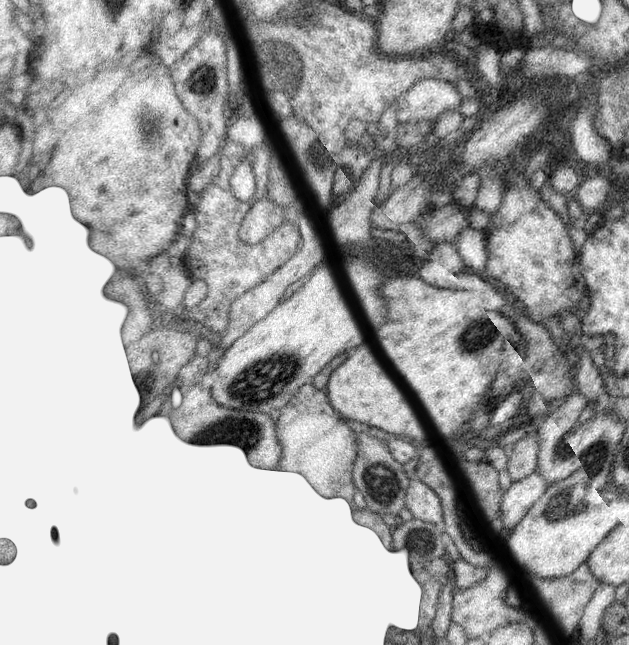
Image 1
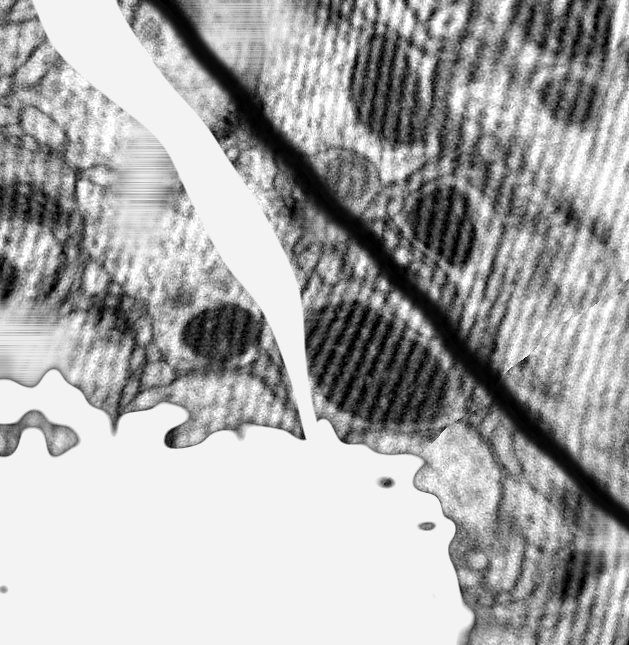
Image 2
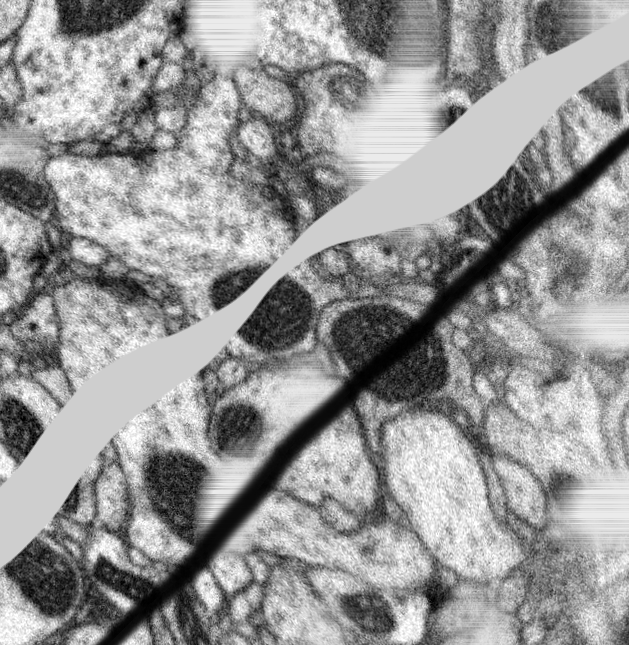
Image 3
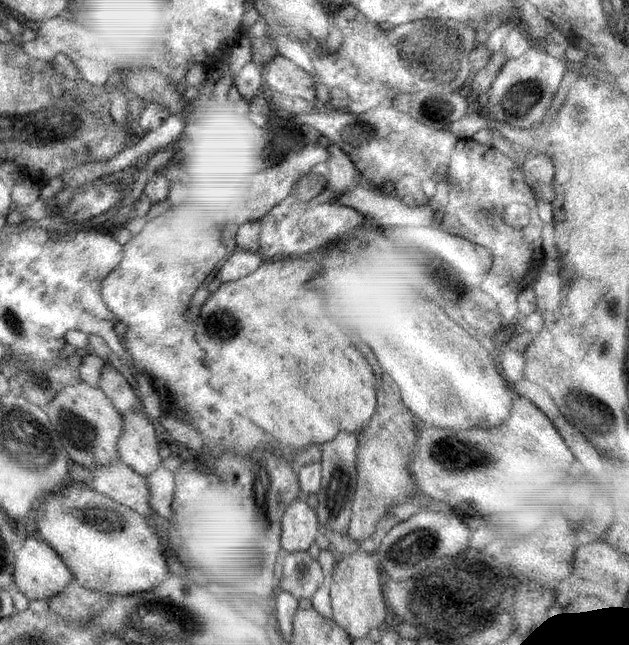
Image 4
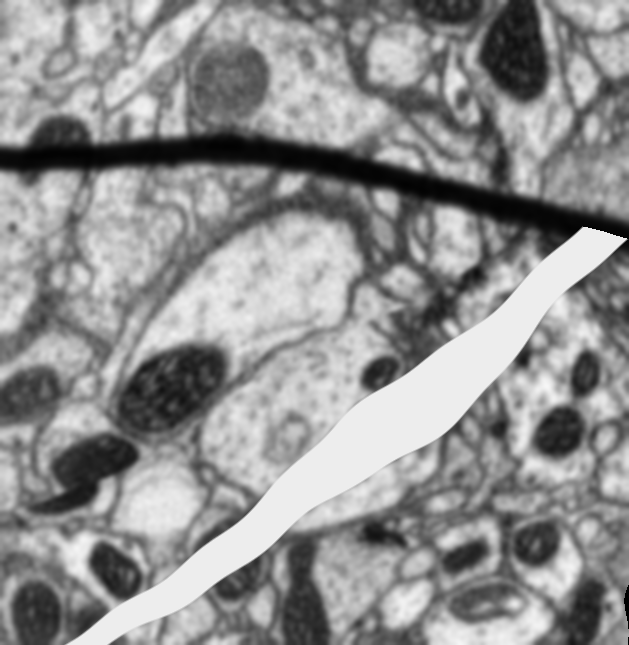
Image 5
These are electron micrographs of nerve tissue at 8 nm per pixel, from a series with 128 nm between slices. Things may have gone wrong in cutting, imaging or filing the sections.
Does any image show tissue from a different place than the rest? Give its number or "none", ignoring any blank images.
none

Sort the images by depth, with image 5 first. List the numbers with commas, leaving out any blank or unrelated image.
5, 1, 4, 2, 3

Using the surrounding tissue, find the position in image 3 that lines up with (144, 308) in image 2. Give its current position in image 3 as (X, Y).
(170, 273)

